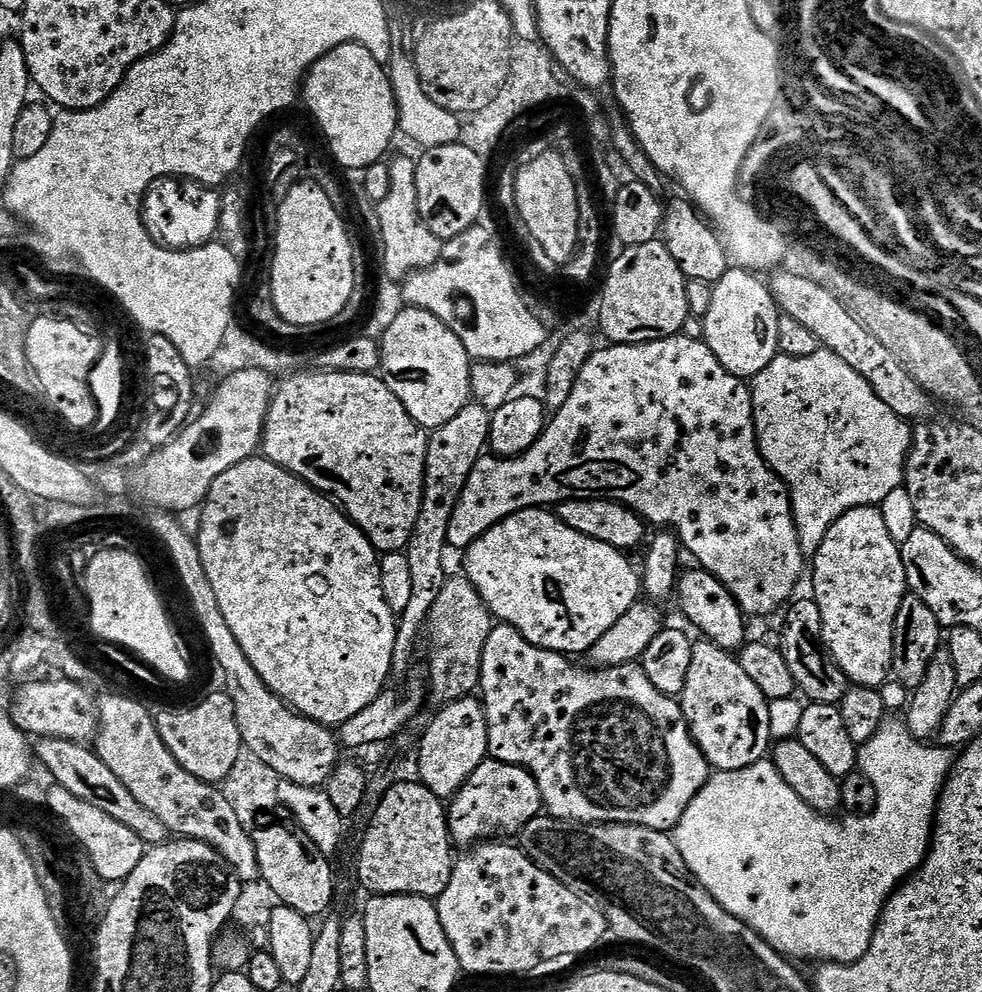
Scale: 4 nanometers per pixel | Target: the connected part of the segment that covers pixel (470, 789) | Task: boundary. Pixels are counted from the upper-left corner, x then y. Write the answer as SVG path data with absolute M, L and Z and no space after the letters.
M494 759L484 760L467 782L451 797L446 808L448 835L457 845L475 846L491 841L500 831L519 833L536 816L541 815L542 805L538 782L525 768L503 764Z

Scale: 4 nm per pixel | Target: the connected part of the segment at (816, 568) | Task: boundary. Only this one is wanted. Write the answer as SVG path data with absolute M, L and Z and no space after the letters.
M879 507L871 508L855 508L854 510L846 510L846 514L842 514L842 518L838 518L838 522L834 522L834 526L830 526L830 530L826 530L826 538L822 538L822 546L818 546L816 555L810 560L810 580L812 576L812 592L811 595L816 601L818 610L822 610L822 634L826 646L830 650L830 654L834 658L834 662L838 662L838 666L846 674L846 678L853 685L862 687L870 687L883 689L883 684L890 680L892 670L892 655L894 654L894 618L898 618L898 606L902 606L902 598L908 592L908 583L906 582L906 570L902 566L902 554L900 553L900 544L898 540L892 537L892 528L888 525L886 517L880 513Z

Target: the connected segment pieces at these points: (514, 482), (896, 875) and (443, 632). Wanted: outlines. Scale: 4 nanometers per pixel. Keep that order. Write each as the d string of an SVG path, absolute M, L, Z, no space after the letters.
M688 335L671 336L645 344L614 344L593 352L586 366L582 366L582 374L578 374L578 382L574 382L574 391L570 393L570 398L566 398L566 406L555 409L553 416L556 417L547 421L543 434L538 438L538 442L534 442L534 446L530 446L530 450L526 450L521 456L484 454L474 466L474 470L470 470L470 478L466 478L466 490L462 490L462 498L458 498L458 506L454 506L454 518L450 518L449 549L467 550L474 541L482 538L482 534L486 534L486 530L510 518L510 514L527 508L555 506L563 500L613 500L635 510L649 525L657 524L657 529L675 532L687 555L689 552L700 563L697 565L703 571L721 580L726 590L734 594L745 617L768 616L780 607L783 609L793 599L792 591L795 590L796 583L806 576L806 557L802 552L798 530L792 517L792 499L782 478L774 474L774 470L760 453L756 441L751 387L741 377L730 374L730 370L726 370L726 366L722 366L722 362L714 358L710 346L705 344L703 339L696 337L695 340Z
M885 719L883 727L880 727L869 741L859 745L858 748L859 771L871 776L874 790L878 790L878 806L869 816L848 814L845 815L844 821L836 820L840 818L829 818L827 815L814 811L806 802L802 802L802 798L798 798L798 794L794 794L794 790L790 790L790 786L786 786L782 774L778 774L776 764L770 758L754 762L742 770L716 772L709 775L706 786L702 786L702 790L696 795L694 802L690 802L690 806L686 806L686 814L682 814L682 818L676 823L674 829L676 845L696 881L725 910L737 916L746 926L753 928L771 948L783 952L785 956L796 962L801 962L800 960L828 960L824 962L832 966L853 964L867 954L876 923L880 921L880 916L884 913L884 905L888 903L892 893L923 866L925 858L928 856L928 850L932 846L932 829L940 793L944 791L944 784L948 781L948 775L952 773L954 767L953 749L939 746L931 748L932 746L931 743L919 740L908 729L908 725L903 719Z
M454 574L451 575L446 585L443 586L442 591L438 594L438 599L434 606L431 608L431 614L428 615L428 623L426 625L427 635L430 634L430 640L432 642L432 647L428 650L428 680L426 679L426 692L428 695L428 700L430 704L434 704L436 708L441 708L448 705L450 702L458 701L463 697L473 695L478 689L481 678L481 660L482 660L482 650L485 649L486 640L492 633L492 629L494 627L494 617L492 612L486 606L485 602L483 602L481 595L478 594L478 590L474 589L474 586L471 582L469 582L467 576L463 574Z

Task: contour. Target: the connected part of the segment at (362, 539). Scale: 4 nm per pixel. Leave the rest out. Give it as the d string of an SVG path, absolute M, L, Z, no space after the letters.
M257 454L238 462L238 466L230 466L226 474L218 474L214 478L214 486L210 486L208 496L204 499L199 509L200 536L195 537L195 542L200 547L202 566L206 570L206 578L210 578L210 587L218 598L218 607L222 609L222 615L234 638L238 638L238 646L246 650L246 658L250 658L250 666L258 670L262 682L275 696L290 708L295 708L301 716L307 716L309 720L316 720L320 724L339 726L345 724L354 714L366 710L374 698L378 698L385 691L388 676L393 675L392 659L394 658L394 638L398 623L397 613L386 606L386 598L382 594L382 582L380 581L380 556L376 547L368 540L368 535L357 524L352 523L343 511L324 493L316 491L305 480L300 480L294 474L290 474L282 466L264 459Z

